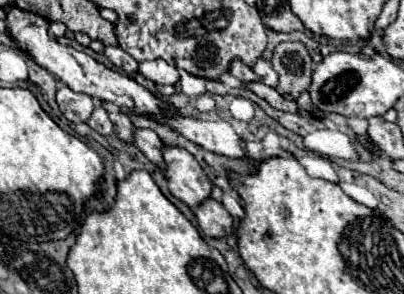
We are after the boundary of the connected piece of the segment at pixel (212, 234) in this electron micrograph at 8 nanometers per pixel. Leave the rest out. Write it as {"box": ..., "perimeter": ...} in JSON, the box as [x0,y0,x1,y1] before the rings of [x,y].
{"box":[195,198,233,238],"perimeter":[[[205,198],[197,208],[195,208],[195,218],[199,222],[199,228],[205,236],[209,238],[221,238],[225,234],[233,232],[233,218],[231,214],[223,208],[213,198]]]}

